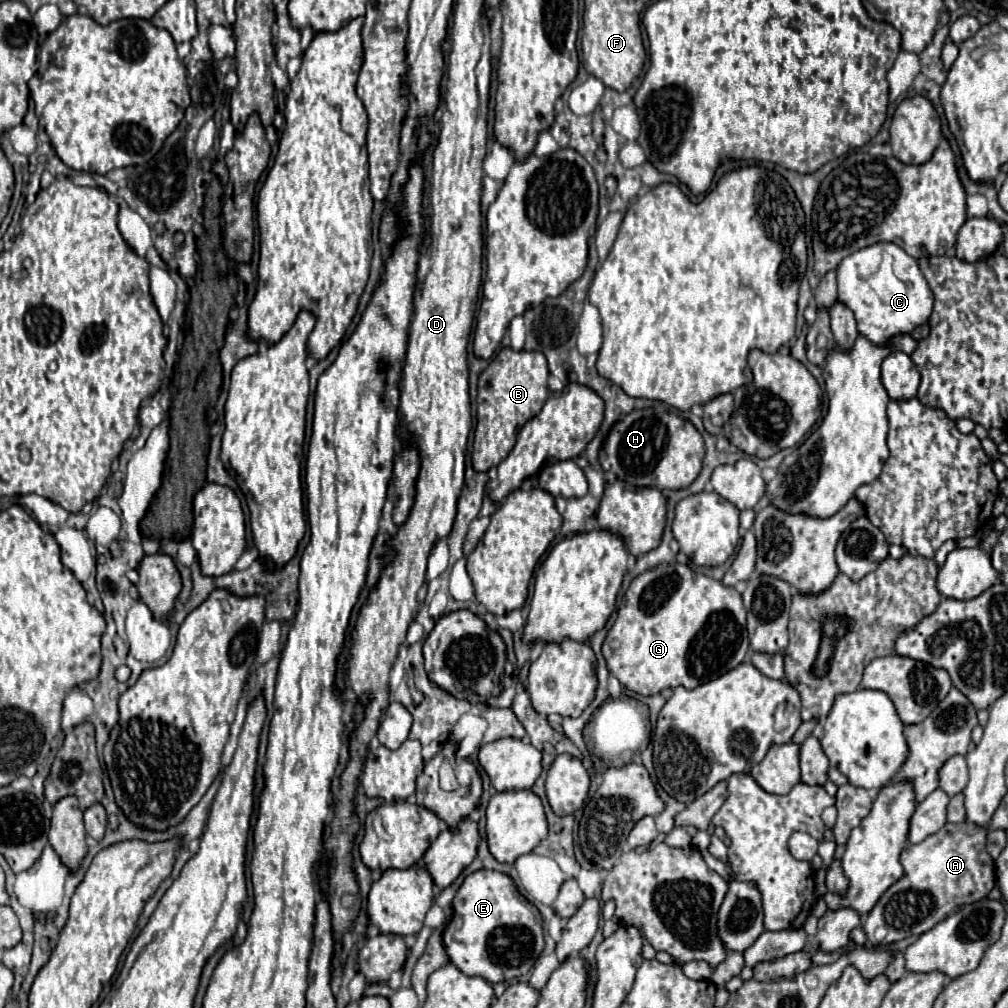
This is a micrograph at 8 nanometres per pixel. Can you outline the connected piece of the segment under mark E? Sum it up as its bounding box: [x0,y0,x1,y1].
[443,870,543,982]

